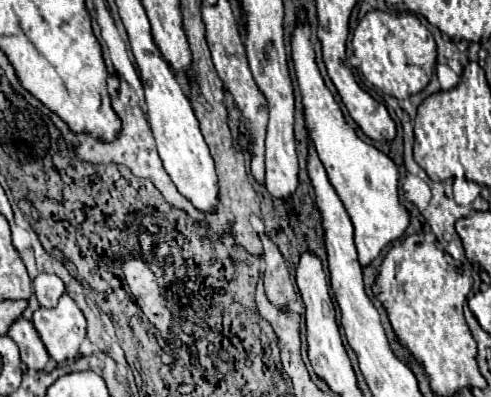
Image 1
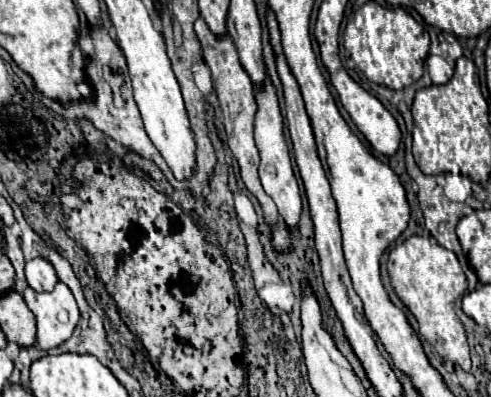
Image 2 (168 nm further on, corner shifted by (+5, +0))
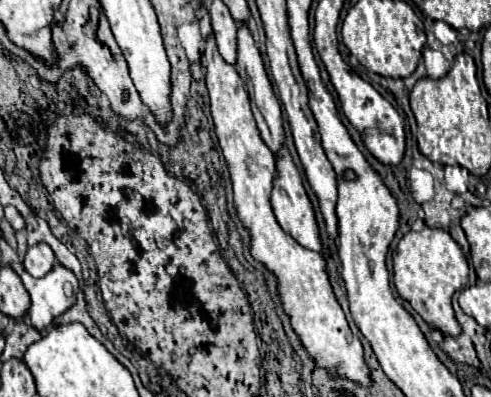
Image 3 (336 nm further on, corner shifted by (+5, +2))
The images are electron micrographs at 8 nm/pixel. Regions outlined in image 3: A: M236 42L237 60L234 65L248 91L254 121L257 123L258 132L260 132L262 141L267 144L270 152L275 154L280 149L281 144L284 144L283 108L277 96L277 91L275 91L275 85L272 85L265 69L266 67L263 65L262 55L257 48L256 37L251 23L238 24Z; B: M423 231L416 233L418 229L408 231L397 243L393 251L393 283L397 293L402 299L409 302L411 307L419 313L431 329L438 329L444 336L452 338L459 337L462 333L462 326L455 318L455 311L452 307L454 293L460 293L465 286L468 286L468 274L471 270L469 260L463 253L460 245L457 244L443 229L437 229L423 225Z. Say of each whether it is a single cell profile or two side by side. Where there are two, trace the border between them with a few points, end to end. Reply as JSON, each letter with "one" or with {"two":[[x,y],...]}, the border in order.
{"A":"one","B":"one"}

